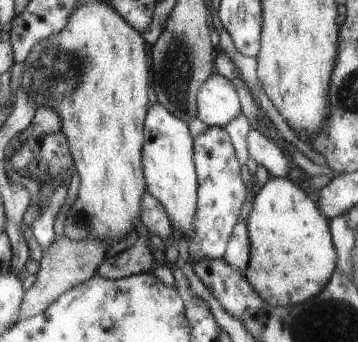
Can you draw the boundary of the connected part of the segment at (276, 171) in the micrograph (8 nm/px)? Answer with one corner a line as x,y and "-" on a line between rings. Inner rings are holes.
257,129
246,136
249,157
266,168
271,177
287,177
295,162
271,139

